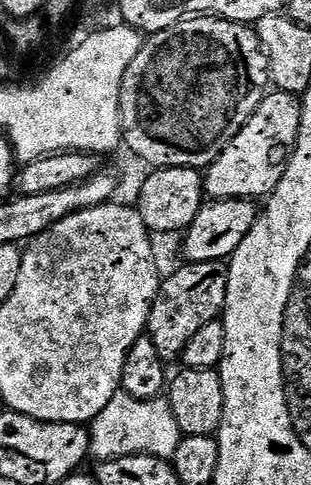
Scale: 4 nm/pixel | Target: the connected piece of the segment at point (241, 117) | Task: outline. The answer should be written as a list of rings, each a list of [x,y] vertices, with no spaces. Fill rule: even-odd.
[[[188,17],[182,23],[177,23],[173,27],[167,27],[164,31],[154,32],[144,42],[143,48],[133,57],[133,65],[123,78],[121,93],[119,94],[119,126],[121,128],[121,139],[127,147],[139,159],[144,159],[147,163],[152,163],[152,168],[161,167],[193,167],[196,169],[206,169],[217,158],[223,150],[241,133],[241,129],[253,117],[253,113],[261,105],[264,95],[269,91],[269,76],[267,74],[267,54],[259,43],[259,36],[248,24],[234,23],[228,19],[218,17]]]

